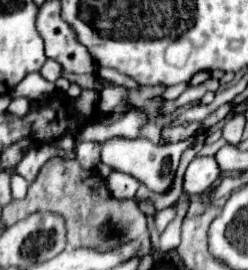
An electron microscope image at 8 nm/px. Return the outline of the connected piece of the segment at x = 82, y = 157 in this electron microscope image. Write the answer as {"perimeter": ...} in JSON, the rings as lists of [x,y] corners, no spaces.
{"perimeter":[[[76,140],[74,152],[82,168],[96,170],[96,166],[100,164],[100,144],[98,142],[78,142]]]}

